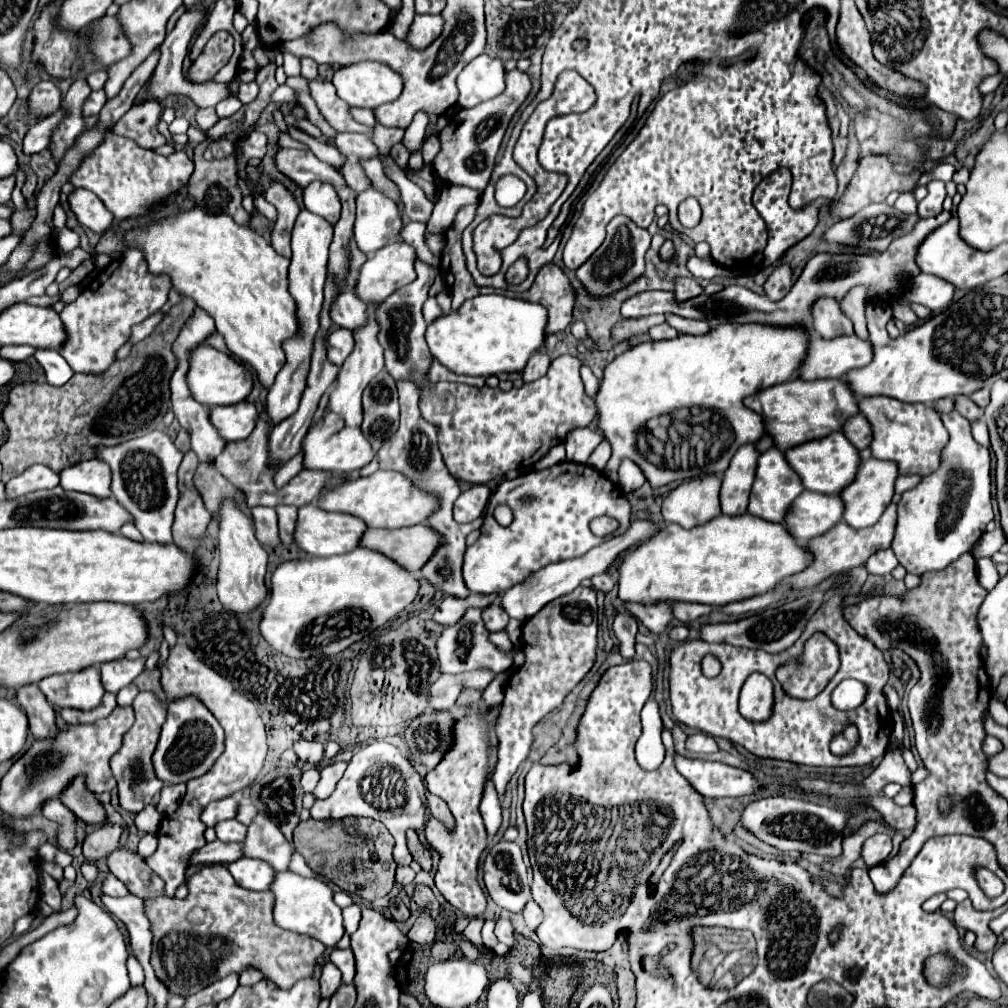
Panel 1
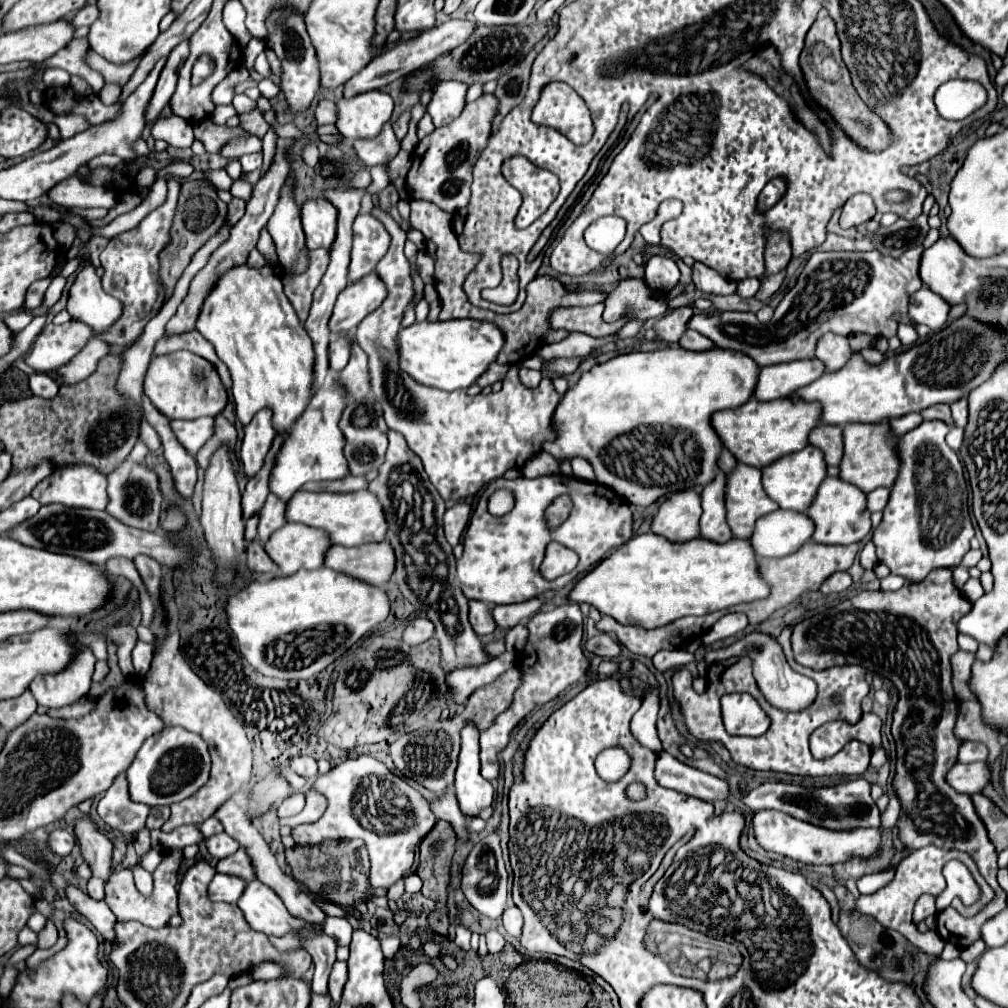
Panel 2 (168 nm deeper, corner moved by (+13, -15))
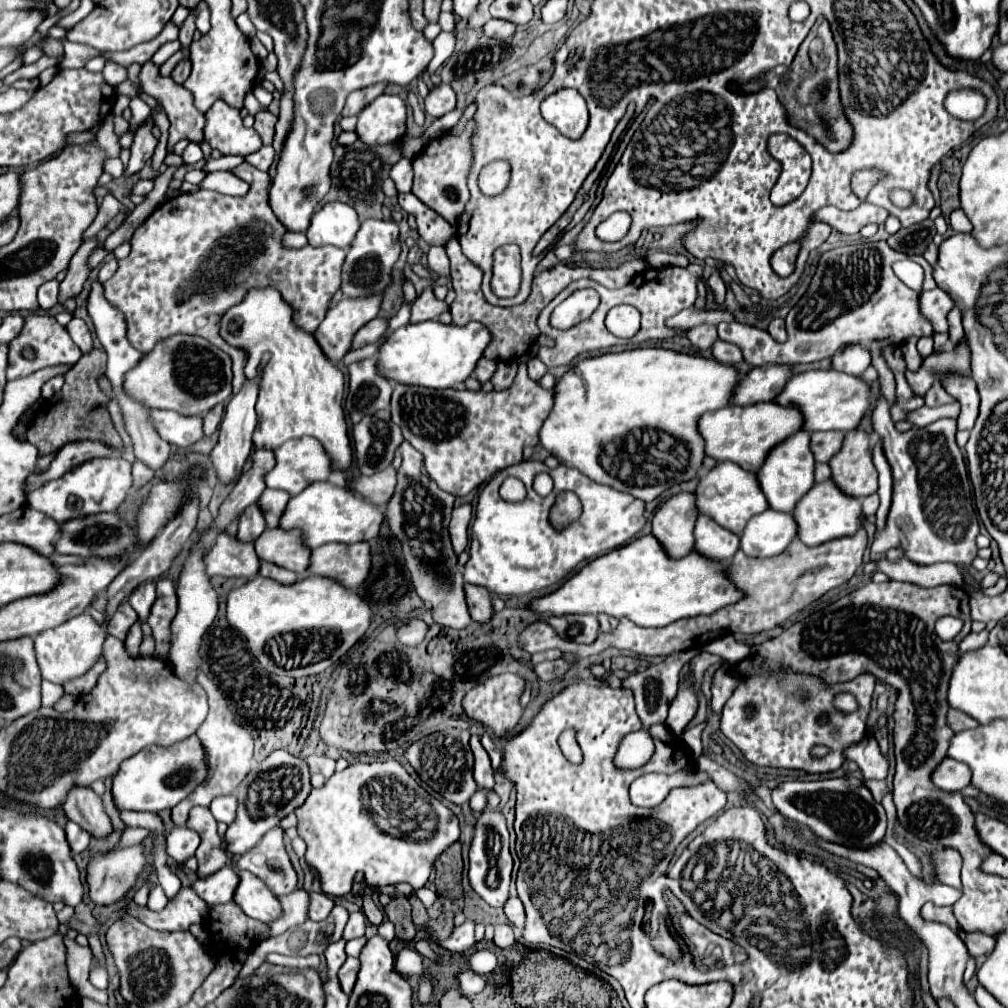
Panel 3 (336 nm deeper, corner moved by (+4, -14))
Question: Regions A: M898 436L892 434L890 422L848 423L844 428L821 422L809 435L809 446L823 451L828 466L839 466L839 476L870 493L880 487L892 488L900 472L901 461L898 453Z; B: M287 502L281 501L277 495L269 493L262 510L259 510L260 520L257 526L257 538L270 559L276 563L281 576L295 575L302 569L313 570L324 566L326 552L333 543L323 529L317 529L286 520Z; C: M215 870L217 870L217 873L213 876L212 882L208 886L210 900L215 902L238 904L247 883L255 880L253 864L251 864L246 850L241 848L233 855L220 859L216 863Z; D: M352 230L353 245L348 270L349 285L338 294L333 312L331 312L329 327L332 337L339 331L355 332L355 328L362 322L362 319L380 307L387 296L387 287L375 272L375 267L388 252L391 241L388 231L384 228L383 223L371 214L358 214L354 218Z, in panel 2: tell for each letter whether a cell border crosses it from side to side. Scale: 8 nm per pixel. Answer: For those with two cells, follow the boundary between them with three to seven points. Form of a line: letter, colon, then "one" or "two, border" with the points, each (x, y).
A: two, border (843, 428), (842, 458), (839, 465)
B: two, border (287, 521), (274, 532), (263, 545)
C: two, border (217, 872), (233, 874), (248, 881)
D: two, border (374, 272), (368, 273), (349, 283)

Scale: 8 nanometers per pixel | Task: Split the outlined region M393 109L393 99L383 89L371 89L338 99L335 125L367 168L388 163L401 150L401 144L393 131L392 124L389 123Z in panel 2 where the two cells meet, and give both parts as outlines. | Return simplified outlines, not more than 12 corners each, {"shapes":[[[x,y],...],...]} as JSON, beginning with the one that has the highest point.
{"shapes":[[[383,89],[338,99],[348,144],[377,138],[393,109]],[[389,122],[377,138],[351,146],[367,168],[388,163],[401,150]]]}

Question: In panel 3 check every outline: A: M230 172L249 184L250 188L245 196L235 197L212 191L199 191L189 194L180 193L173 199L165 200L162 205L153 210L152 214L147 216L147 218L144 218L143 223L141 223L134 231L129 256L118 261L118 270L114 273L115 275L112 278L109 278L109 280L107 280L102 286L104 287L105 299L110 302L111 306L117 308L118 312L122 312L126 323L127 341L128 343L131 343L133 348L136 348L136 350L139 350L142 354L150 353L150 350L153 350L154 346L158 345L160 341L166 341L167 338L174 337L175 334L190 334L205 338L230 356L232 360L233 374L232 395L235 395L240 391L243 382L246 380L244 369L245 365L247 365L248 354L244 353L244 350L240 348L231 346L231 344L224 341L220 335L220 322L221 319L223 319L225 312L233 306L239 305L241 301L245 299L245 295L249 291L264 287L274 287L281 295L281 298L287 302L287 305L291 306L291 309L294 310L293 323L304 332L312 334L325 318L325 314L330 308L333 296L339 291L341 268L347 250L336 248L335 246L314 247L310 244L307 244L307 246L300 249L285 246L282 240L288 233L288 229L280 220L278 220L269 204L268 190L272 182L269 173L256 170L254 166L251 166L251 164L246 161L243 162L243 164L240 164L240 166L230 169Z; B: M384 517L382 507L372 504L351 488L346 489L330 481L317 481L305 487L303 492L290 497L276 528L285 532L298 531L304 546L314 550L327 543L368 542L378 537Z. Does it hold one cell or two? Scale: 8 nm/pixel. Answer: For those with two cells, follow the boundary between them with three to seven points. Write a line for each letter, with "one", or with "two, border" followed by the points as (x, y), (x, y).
A: one
B: one

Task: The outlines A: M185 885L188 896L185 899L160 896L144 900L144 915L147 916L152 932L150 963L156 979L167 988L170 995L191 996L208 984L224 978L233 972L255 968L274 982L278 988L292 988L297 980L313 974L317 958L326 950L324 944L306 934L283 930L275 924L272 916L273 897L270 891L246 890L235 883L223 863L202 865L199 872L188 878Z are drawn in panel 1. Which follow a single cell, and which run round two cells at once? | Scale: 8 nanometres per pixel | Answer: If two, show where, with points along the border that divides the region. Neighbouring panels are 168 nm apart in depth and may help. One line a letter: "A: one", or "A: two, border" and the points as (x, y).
A: one

